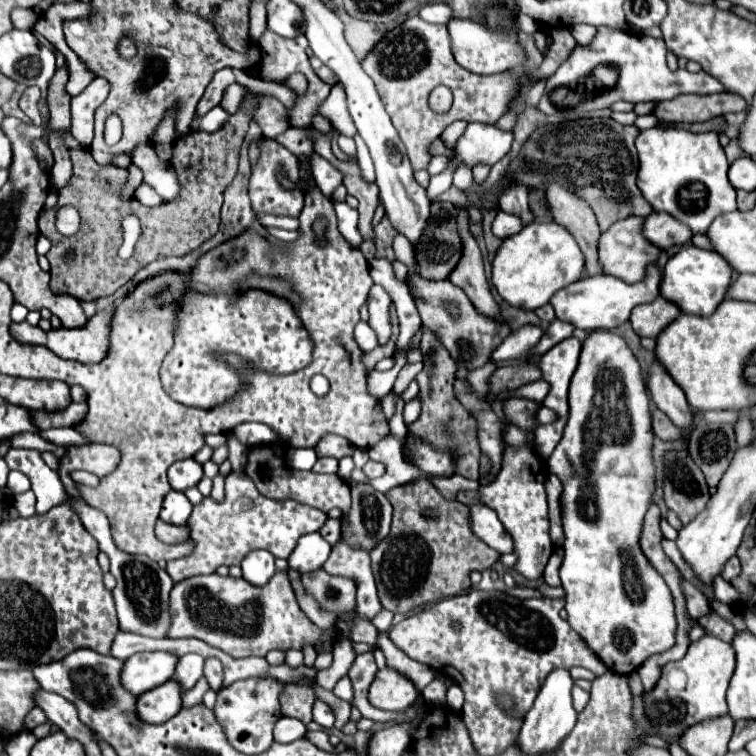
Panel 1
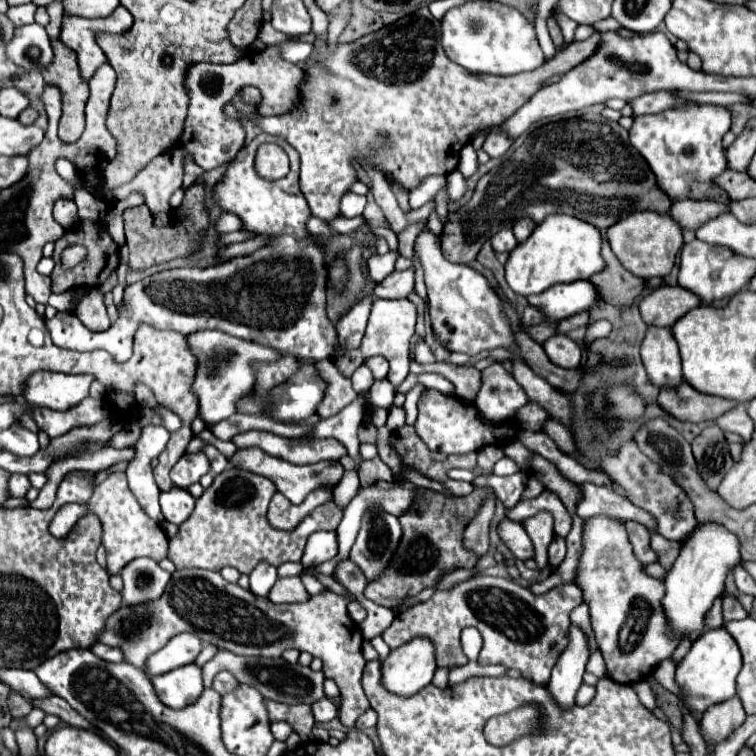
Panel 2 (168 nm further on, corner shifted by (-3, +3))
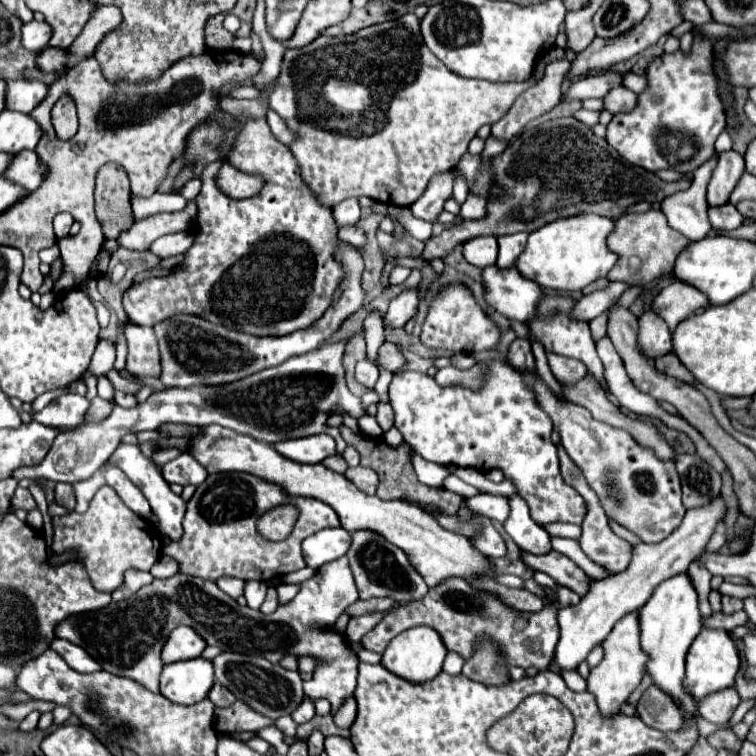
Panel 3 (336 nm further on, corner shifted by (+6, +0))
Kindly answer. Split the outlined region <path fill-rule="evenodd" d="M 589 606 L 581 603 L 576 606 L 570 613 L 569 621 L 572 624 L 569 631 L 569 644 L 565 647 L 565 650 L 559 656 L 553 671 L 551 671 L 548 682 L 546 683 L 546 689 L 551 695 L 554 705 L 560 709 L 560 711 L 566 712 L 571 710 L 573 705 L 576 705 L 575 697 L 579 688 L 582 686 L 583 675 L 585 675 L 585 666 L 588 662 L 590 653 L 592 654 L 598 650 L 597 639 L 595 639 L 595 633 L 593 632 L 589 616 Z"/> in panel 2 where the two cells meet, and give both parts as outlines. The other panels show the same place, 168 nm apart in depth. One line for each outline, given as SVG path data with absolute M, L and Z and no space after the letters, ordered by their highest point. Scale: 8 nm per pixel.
M581 603L579 606L576 606L572 612L570 613L569 621L572 625L577 625L586 635L586 639L588 640L588 648L590 649L590 653L592 654L596 650L598 650L599 646L597 644L597 639L595 639L595 633L593 632L589 616L589 606L587 604Z
M571 625L569 644L559 656L546 683L546 689L560 711L566 712L576 705L575 697L584 684L582 678L590 655L587 641L585 633L577 625Z

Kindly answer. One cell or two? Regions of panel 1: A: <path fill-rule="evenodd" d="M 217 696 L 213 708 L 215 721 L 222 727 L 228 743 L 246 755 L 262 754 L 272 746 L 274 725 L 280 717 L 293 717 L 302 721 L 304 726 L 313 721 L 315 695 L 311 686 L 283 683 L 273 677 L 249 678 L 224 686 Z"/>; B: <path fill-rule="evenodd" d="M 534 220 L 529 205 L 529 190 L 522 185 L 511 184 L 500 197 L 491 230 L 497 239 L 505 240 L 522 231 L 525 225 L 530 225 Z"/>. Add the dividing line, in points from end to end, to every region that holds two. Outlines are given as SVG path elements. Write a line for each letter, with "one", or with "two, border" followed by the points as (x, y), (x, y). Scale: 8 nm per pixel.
A: two, border (285, 683), (278, 697), (278, 711), (283, 715)
B: two, border (497, 209), (515, 215), (524, 225)

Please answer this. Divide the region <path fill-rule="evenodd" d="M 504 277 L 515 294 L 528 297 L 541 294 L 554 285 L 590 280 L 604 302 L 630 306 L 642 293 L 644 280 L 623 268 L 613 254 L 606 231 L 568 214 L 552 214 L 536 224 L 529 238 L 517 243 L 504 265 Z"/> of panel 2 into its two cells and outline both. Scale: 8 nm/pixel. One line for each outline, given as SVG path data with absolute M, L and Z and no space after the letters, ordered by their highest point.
M552 214L552 216L545 218L545 221L541 224L536 224L527 240L517 243L517 247L509 254L507 263L504 265L504 277L509 288L515 294L524 297L541 294L554 285L590 280L593 274L605 267L604 258L601 257L601 248L602 235L597 227L574 216L568 216L568 214Z
M601 231L601 235L601 257L604 258L605 267L591 276L591 282L604 302L613 306L630 306L641 295L644 280L623 268L611 250L606 231Z

